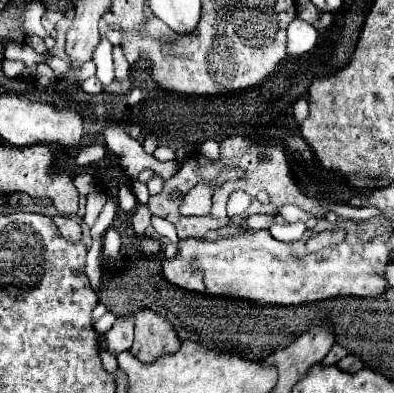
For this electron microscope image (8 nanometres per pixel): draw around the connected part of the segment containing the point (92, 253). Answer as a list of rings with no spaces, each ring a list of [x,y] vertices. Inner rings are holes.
[[[94,240],[92,248],[88,250],[88,256],[86,256],[86,276],[90,278],[90,286],[96,290],[96,294],[100,294],[98,286],[102,284],[102,282],[100,282],[100,278],[102,278],[100,254],[102,254],[102,242],[100,242],[100,240]]]

